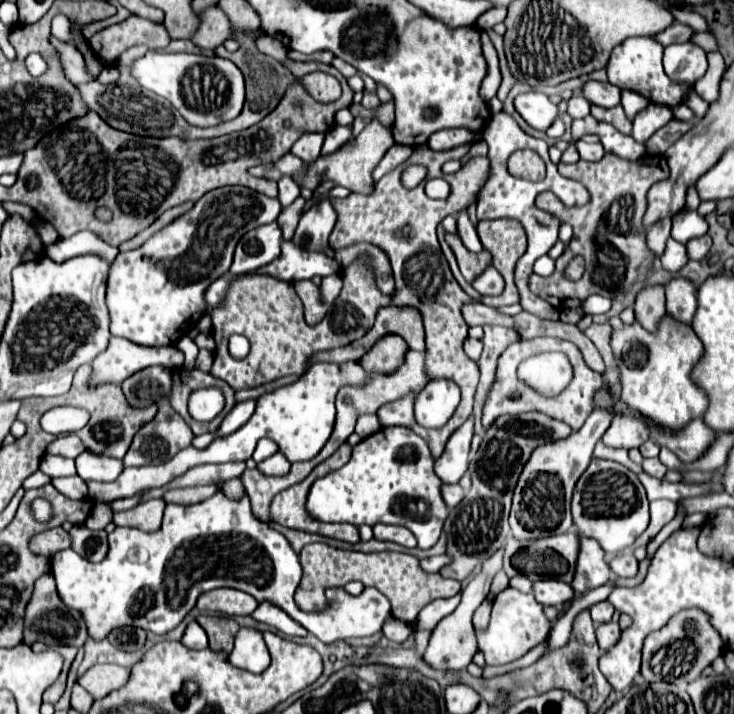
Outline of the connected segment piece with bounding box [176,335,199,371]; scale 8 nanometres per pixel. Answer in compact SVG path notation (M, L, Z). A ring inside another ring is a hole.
M184 335L184 337L180 338L180 341L178 341L176 346L184 354L185 360L183 369L185 371L191 371L192 369L194 369L195 361L199 352L199 348L196 346L194 341L187 335Z

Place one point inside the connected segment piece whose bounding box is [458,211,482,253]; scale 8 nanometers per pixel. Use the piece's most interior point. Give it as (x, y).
(467, 231)

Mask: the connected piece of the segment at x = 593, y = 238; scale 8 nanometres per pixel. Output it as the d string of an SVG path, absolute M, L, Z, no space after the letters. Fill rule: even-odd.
M608 153L598 163L578 161L574 165L558 165L558 171L574 181L580 181L588 187L590 201L582 207L564 207L562 203L546 203L546 197L540 195L536 205L544 211L556 215L562 223L570 223L574 227L574 237L568 243L566 251L556 259L556 271L552 277L532 275L532 293L550 301L556 307L570 309L560 313L562 323L576 325L584 315L576 311L590 295L614 297L622 289L628 291L638 281L638 277L646 277L652 271L656 253L650 251L646 243L648 227L642 225L642 217L646 213L646 193L650 187L664 177L670 175L668 163L664 157L650 157L644 155L638 161L626 161L618 155ZM614 203L614 221L610 217L610 207ZM574 257L584 257L584 275L578 281L570 281L564 271ZM608 283L608 287L606 287ZM608 289L608 291L606 291Z

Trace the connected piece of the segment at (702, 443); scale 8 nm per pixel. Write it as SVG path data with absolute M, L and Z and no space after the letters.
M702 419L690 421L676 435L662 433L654 425L650 425L650 433L652 433L652 439L658 445L664 445L670 451L674 451L682 463L694 463L694 461L698 461L700 457L704 457L708 453L710 445L716 441L716 433Z

